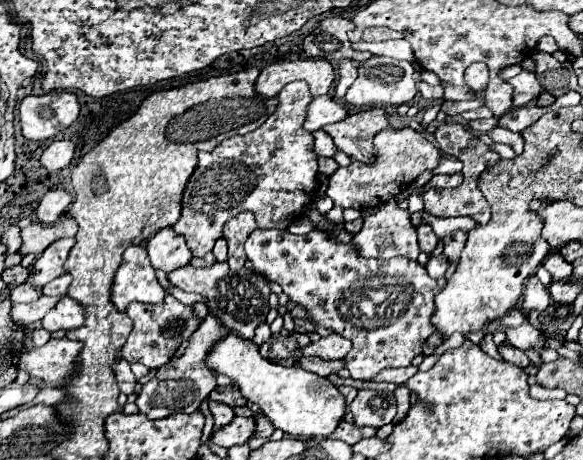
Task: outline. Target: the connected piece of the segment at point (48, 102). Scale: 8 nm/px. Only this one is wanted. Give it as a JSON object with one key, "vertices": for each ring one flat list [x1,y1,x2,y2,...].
{"vertices":[[70,91,28,95,22,99,18,115,24,139,48,141,68,129,80,113,78,97]]}

